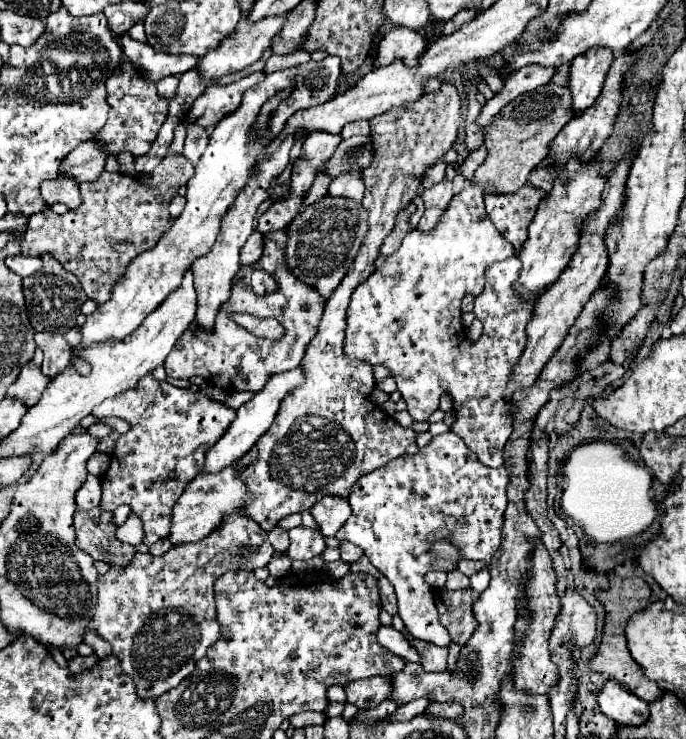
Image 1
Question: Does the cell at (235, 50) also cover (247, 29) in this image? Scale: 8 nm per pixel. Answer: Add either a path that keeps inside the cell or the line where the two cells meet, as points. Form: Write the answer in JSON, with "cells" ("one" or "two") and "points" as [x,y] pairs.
{"cells":"one","points":[[248,43]]}

